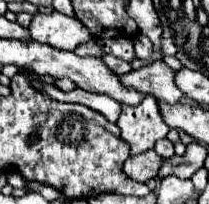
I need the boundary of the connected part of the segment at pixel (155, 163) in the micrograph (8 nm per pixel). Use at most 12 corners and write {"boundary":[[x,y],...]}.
{"boundary":[[154,150],[130,156],[124,172],[146,182],[162,168],[164,158]]}

